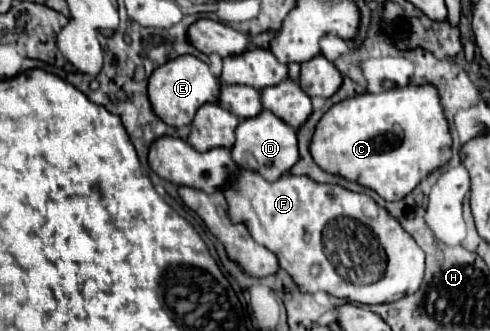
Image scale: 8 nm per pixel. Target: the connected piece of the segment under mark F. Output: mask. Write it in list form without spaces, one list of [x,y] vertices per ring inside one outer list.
[[[240,169],[240,179],[236,179],[236,183],[232,183],[232,187],[224,189],[226,201],[228,201],[228,215],[232,219],[232,223],[244,223],[252,235],[252,239],[260,245],[264,245],[268,251],[272,251],[278,257],[280,267],[292,277],[292,281],[298,285],[298,289],[302,293],[318,293],[324,291],[332,297],[338,299],[348,299],[350,303],[358,303],[358,305],[378,305],[378,303],[392,303],[402,299],[408,293],[414,293],[424,277],[424,251],[416,245],[416,241],[402,229],[402,225],[380,205],[376,205],[368,195],[364,193],[354,193],[348,191],[340,185],[324,185],[324,183],[316,183],[314,179],[306,177],[306,175],[282,175],[280,179],[276,179],[274,183],[268,183],[262,175],[256,175],[254,171],[248,169]]]

